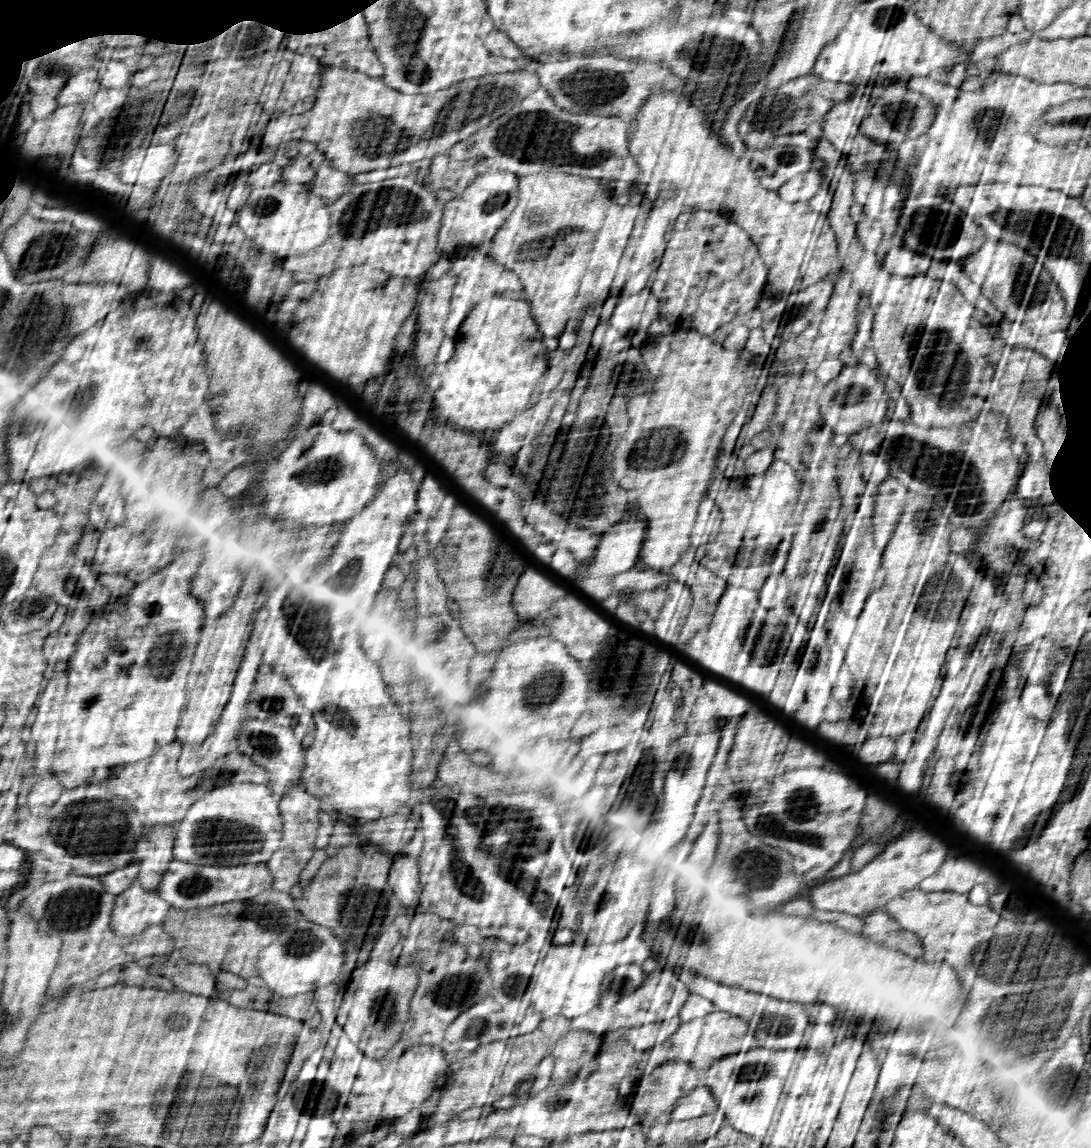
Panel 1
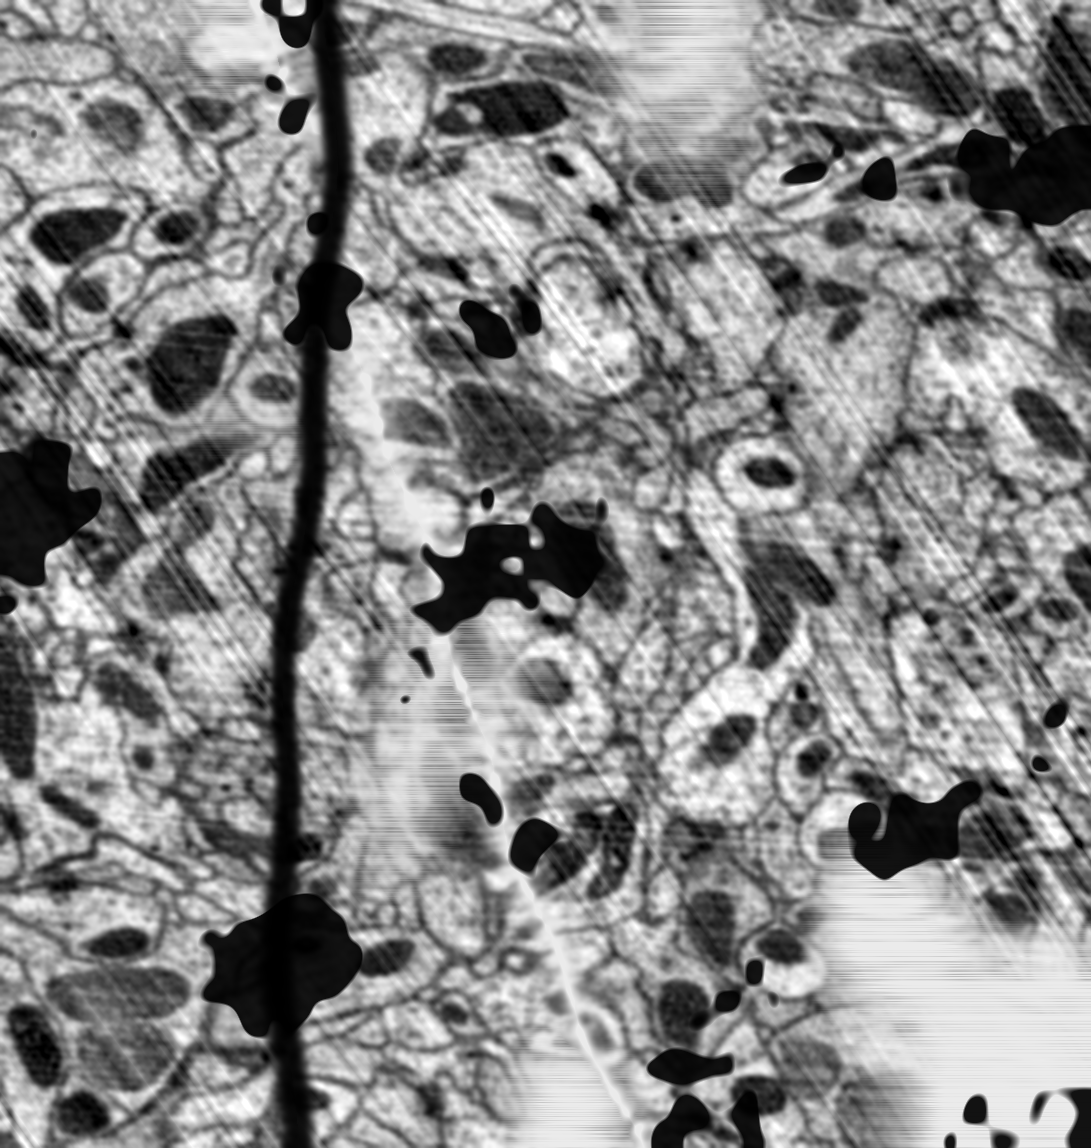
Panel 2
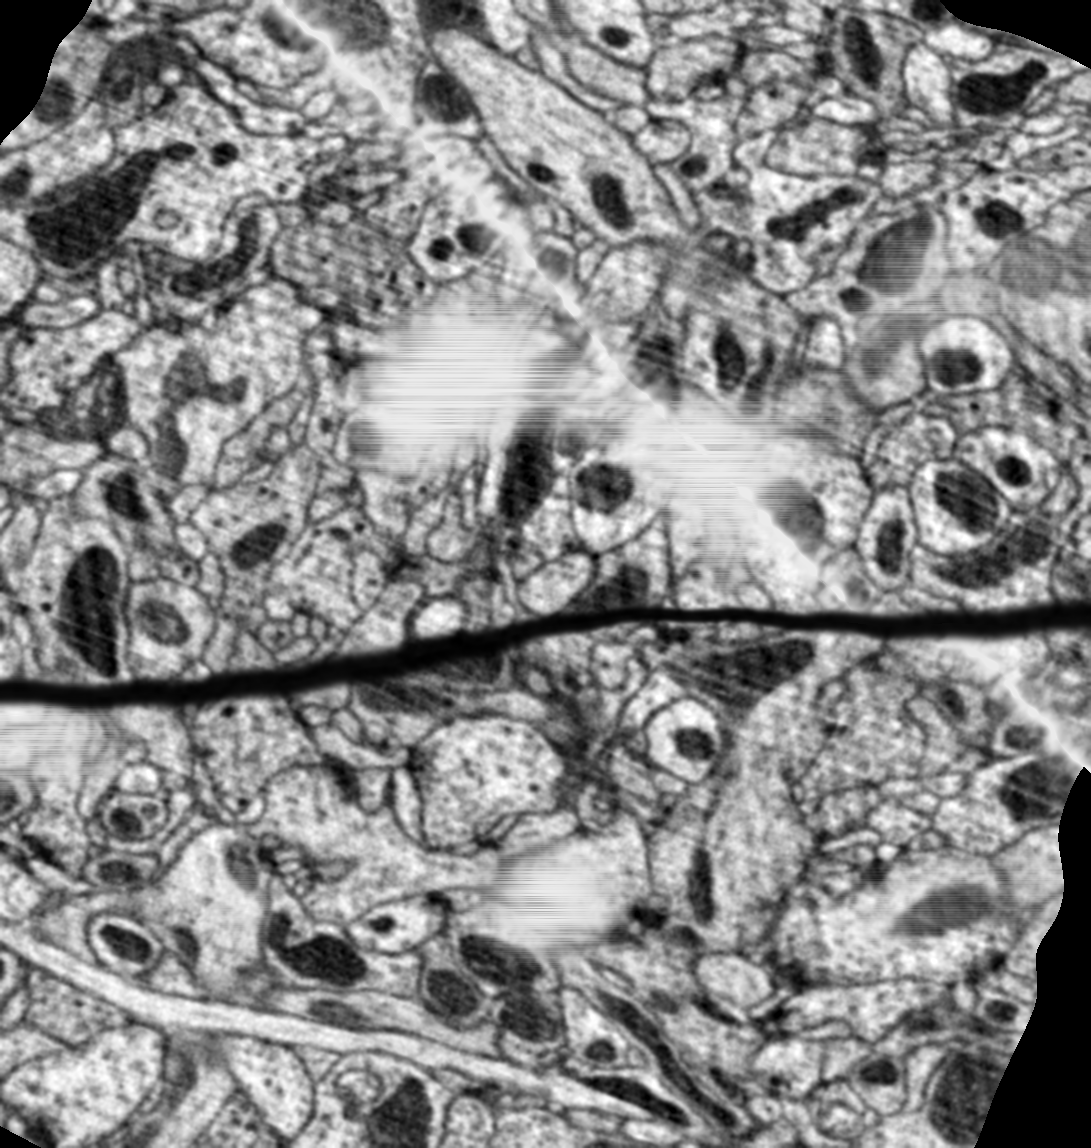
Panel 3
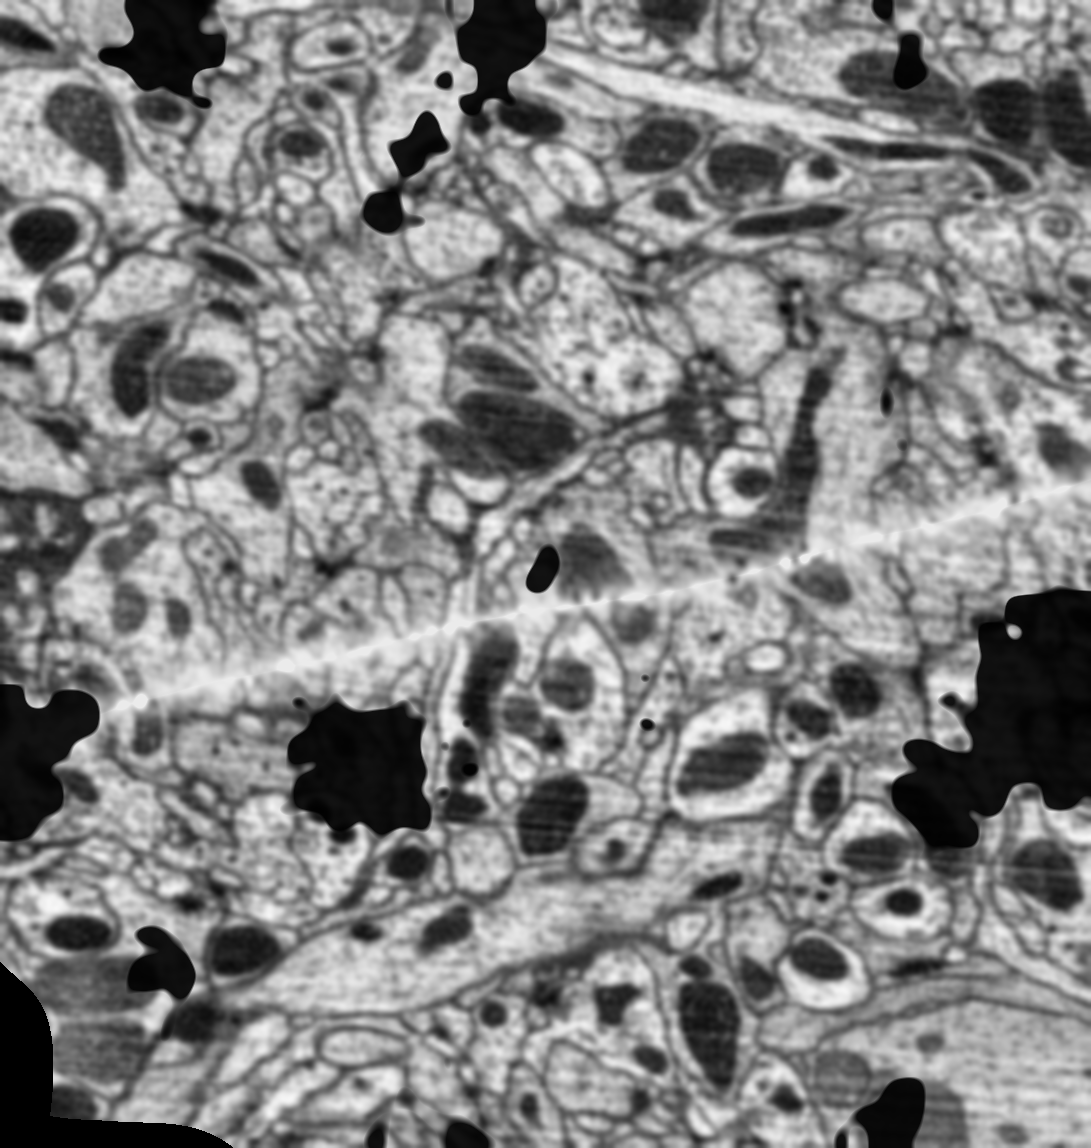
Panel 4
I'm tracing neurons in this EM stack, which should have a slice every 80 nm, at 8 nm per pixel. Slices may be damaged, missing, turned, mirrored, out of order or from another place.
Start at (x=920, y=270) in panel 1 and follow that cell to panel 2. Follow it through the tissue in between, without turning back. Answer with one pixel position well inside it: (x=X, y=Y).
(x=233, y=262)

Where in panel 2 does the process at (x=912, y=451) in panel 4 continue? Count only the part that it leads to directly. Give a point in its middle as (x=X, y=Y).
(x=979, y=493)

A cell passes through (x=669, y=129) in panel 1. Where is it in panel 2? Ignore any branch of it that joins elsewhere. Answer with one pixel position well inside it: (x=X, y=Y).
(x=369, y=106)

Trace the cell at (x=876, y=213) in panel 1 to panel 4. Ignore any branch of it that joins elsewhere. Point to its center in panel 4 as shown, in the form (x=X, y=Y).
(x=236, y=103)

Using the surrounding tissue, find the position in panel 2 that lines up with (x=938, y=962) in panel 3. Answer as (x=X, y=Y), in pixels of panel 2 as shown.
(x=1080, y=390)

